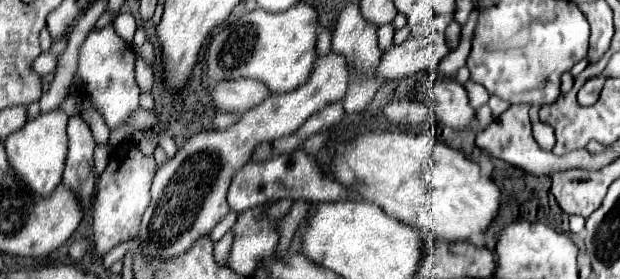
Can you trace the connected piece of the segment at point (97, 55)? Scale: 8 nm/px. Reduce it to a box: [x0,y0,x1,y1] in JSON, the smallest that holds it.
[78,24,140,128]

